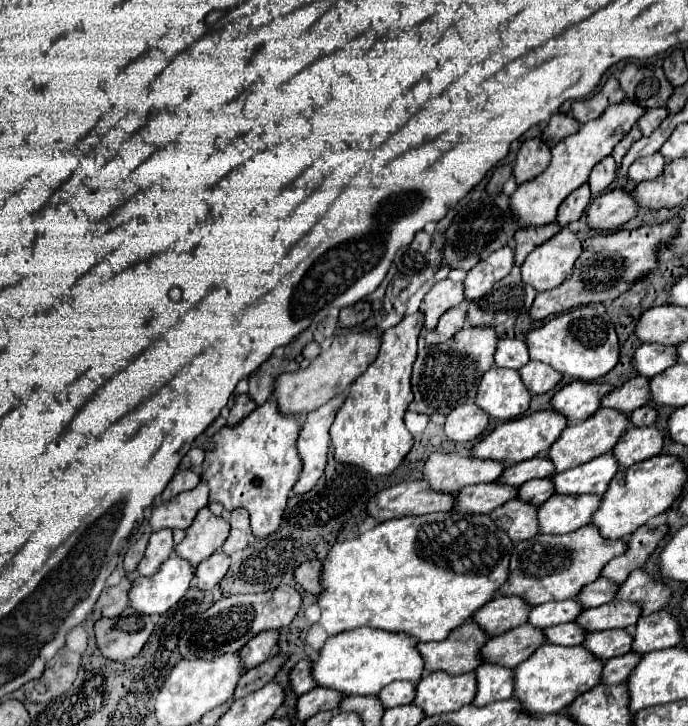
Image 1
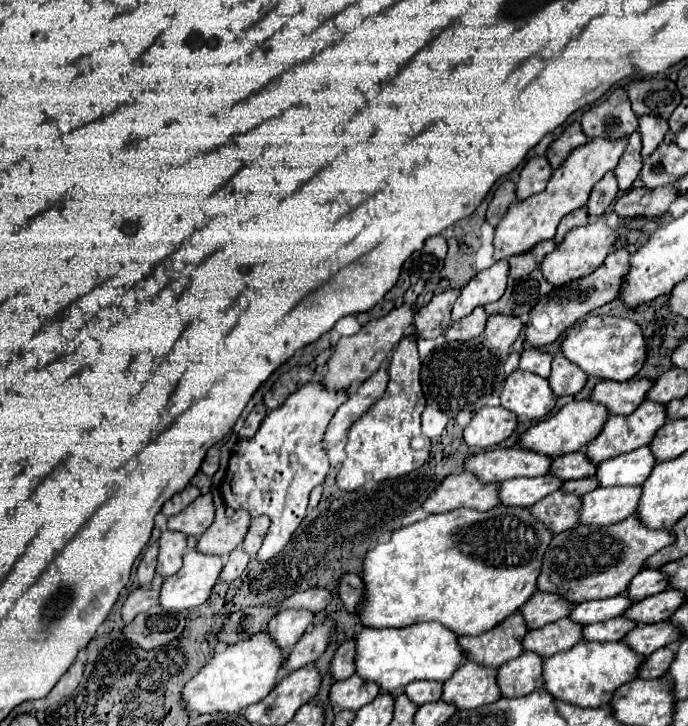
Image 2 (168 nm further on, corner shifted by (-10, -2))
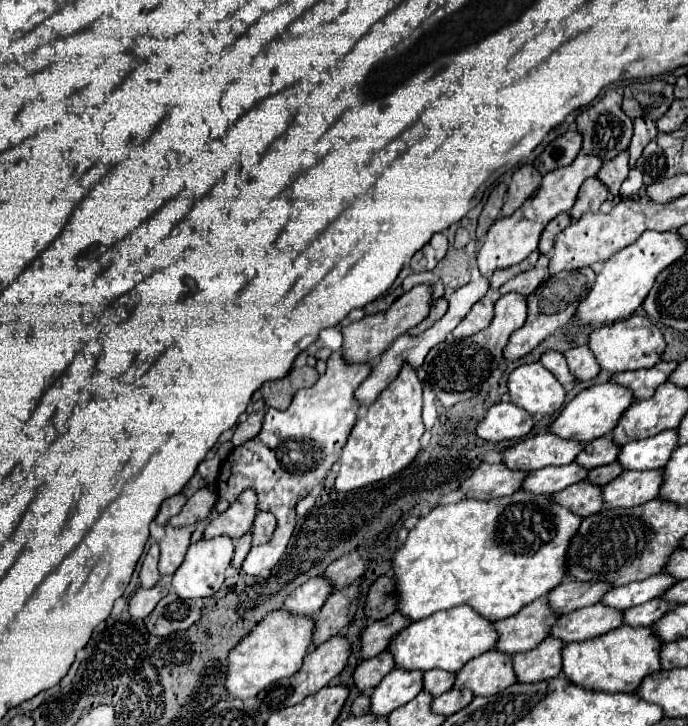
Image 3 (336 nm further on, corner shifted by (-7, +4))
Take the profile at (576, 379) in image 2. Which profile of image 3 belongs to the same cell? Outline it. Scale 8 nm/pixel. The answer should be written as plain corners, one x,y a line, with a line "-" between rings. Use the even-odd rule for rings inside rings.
575,347
565,353
565,359
569,363
569,369
575,373
577,381
593,379
601,371
601,367
589,347

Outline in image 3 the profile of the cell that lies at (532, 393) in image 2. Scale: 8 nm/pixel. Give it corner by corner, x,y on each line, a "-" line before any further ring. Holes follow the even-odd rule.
541,363
517,367
509,375
511,401
529,413
553,415
563,407
565,389

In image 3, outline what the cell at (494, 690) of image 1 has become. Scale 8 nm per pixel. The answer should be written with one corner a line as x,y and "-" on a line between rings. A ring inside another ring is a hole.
549,637
539,647
513,655
513,667
515,667
517,679
525,683
535,683
535,681
557,677
563,669
563,663
561,663
563,645
565,643
561,639

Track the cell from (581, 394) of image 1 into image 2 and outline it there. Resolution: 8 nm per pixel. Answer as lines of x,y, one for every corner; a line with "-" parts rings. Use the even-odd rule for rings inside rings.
630,379
622,383
600,381
588,399
604,405
610,415
630,415
644,401
648,387
652,387
652,381
648,379

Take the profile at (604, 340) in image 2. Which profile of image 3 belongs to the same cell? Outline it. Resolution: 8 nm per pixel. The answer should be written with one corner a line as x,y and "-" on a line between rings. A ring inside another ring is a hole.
631,315
627,319
615,321
611,325
595,327
589,337
589,347
595,353
601,369
611,371
611,373
653,367
661,359
665,345
667,343
665,343
661,329
657,325
653,325
647,317
641,317
641,315

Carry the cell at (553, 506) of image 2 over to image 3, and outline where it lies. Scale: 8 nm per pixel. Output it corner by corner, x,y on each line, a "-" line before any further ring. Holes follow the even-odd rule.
589,481
575,483
569,489
555,493
553,501
559,505
567,505
567,509
573,509
573,513
577,513
579,517
589,517
603,509
601,487
593,485

